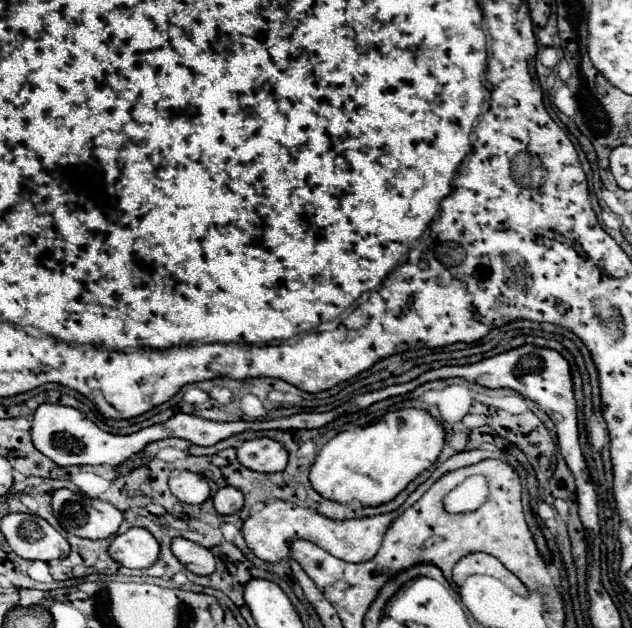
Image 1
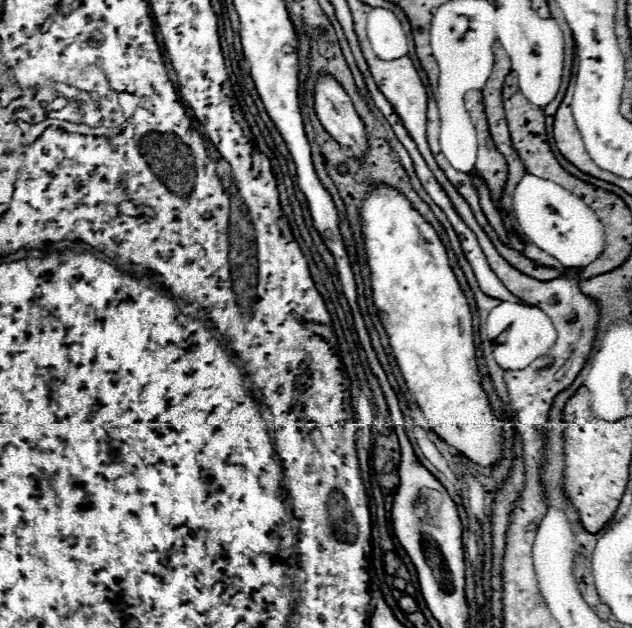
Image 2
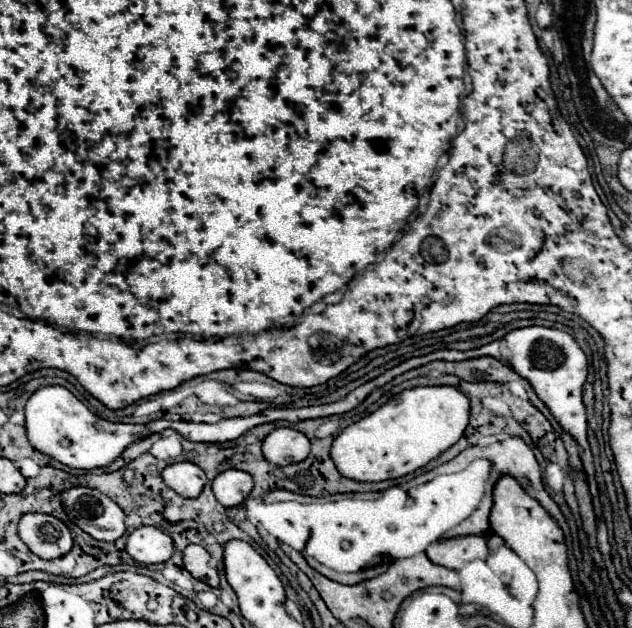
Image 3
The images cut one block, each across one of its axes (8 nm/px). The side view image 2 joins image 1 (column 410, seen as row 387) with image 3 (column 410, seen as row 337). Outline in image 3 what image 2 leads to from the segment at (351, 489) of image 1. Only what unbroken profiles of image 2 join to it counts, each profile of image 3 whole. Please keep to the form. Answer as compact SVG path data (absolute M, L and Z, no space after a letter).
M418 386L408 388L376 412L344 428L330 450L330 456L342 476L358 482L380 482L412 474L438 458L460 440L470 420L470 400L454 386Z

